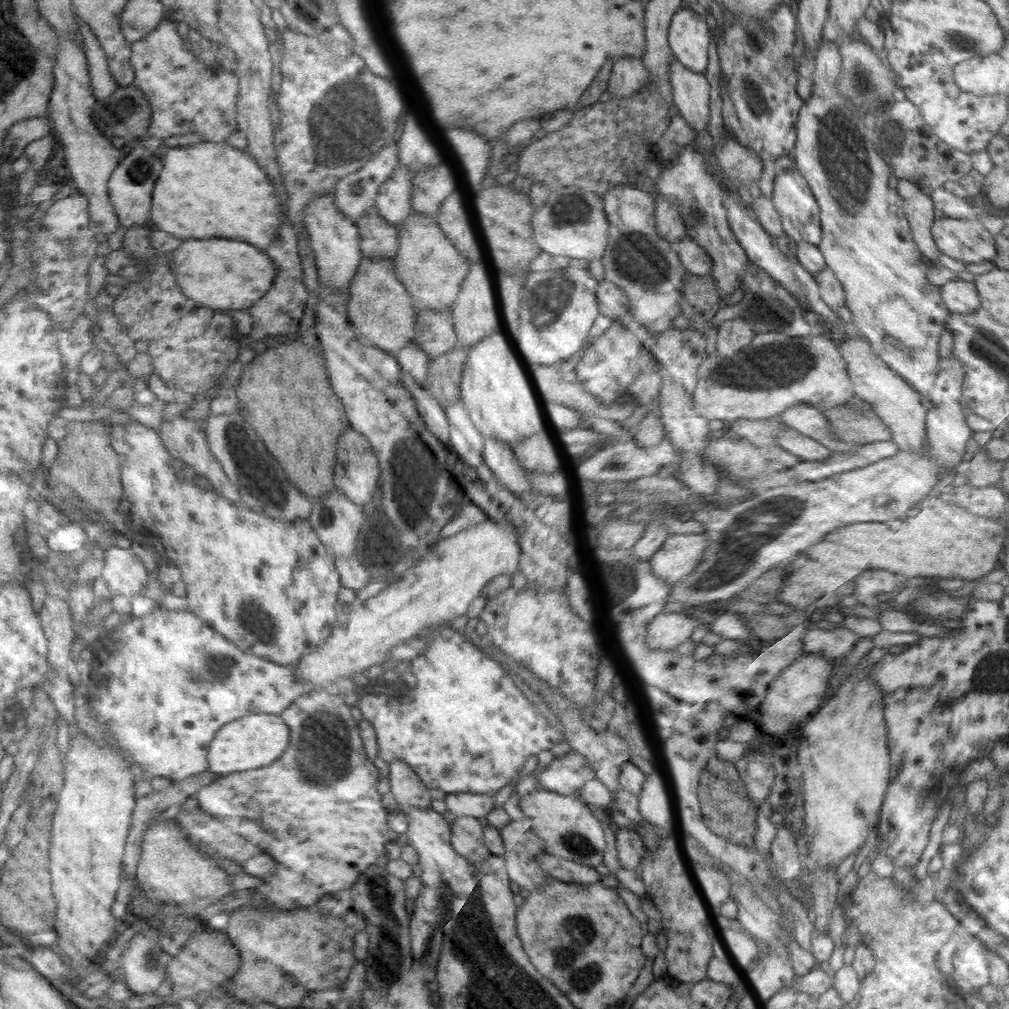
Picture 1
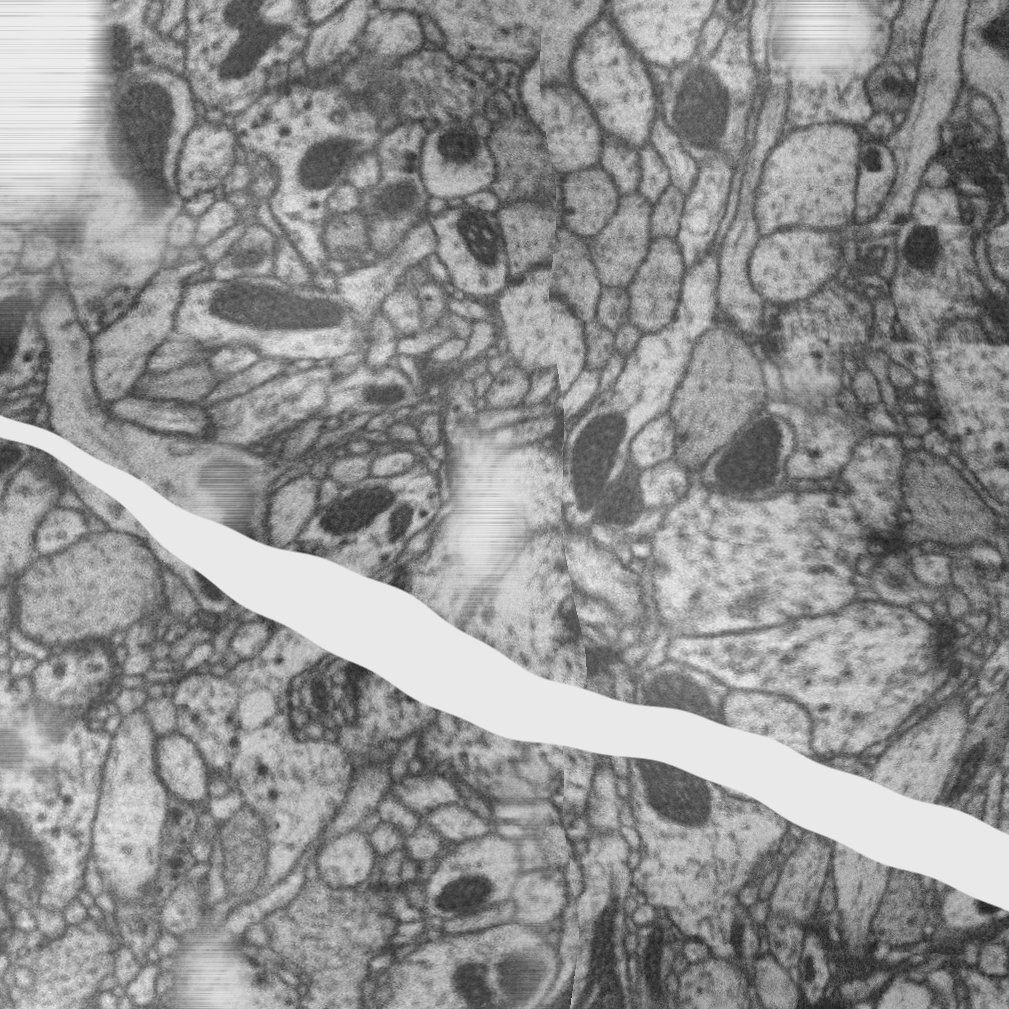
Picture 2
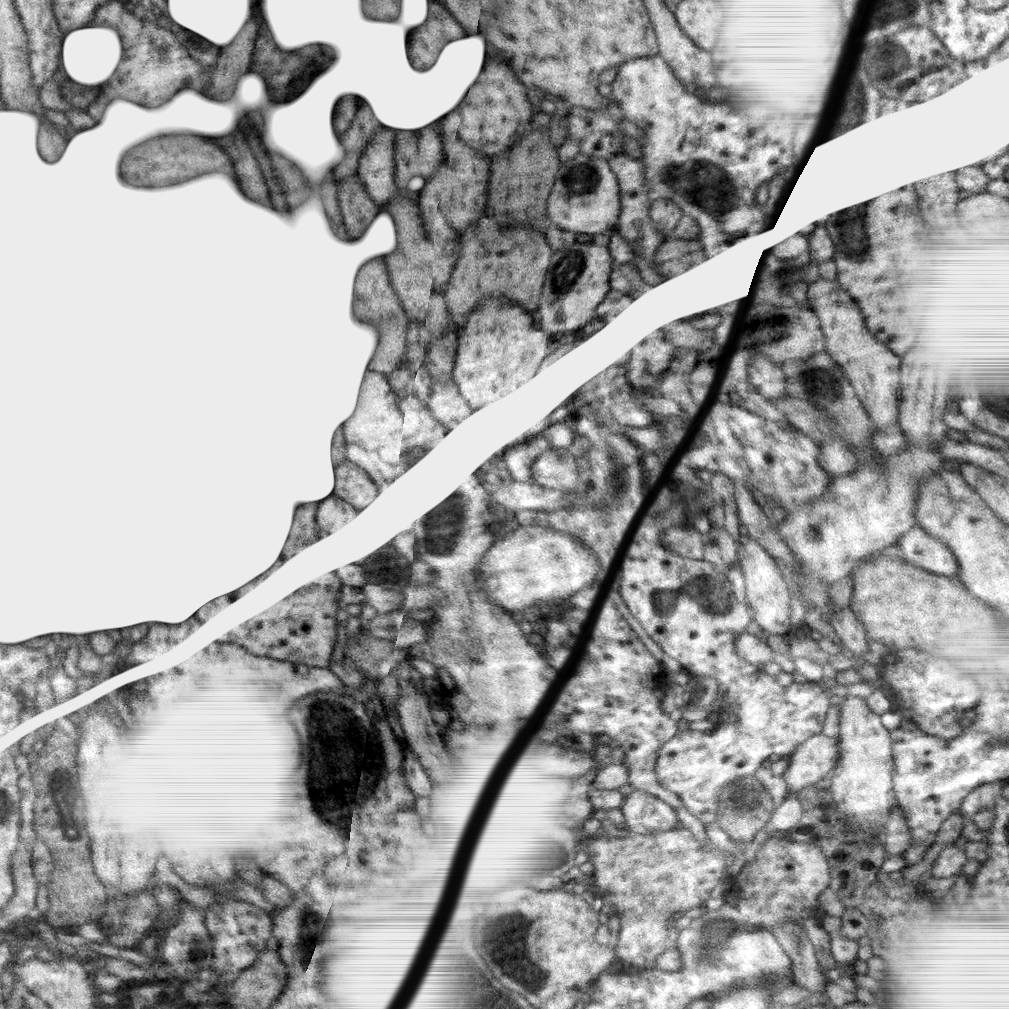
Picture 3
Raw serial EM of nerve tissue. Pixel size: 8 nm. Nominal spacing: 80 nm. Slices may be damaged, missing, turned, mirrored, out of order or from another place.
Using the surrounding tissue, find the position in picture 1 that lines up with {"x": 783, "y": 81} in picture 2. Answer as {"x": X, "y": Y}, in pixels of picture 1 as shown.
{"x": 248, "y": 102}

